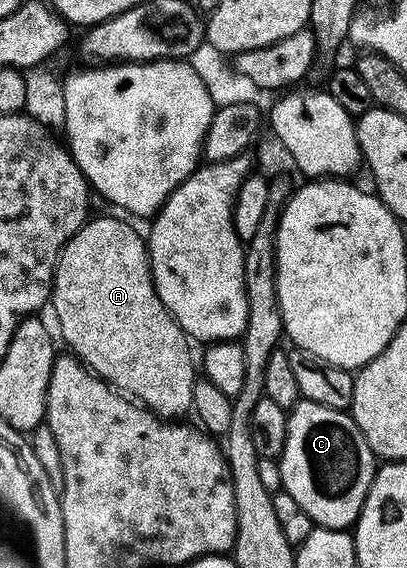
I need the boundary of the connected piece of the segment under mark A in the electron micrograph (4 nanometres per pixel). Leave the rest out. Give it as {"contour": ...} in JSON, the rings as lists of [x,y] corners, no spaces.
{"contour":[[[101,217],[90,220],[82,229],[74,235],[61,253],[60,259],[57,261],[57,273],[53,276],[53,295],[51,298],[51,309],[57,312],[57,325],[61,328],[60,340],[70,345],[72,352],[76,354],[80,360],[86,362],[90,369],[102,377],[108,385],[112,385],[118,393],[124,393],[130,400],[138,403],[149,403],[145,401],[185,401],[192,402],[193,389],[199,380],[199,365],[193,362],[193,349],[190,334],[185,333],[183,327],[173,317],[171,311],[163,305],[159,293],[156,291],[156,283],[153,281],[153,269],[149,256],[149,247],[146,238],[136,233],[130,222],[116,221],[113,217]]]}

